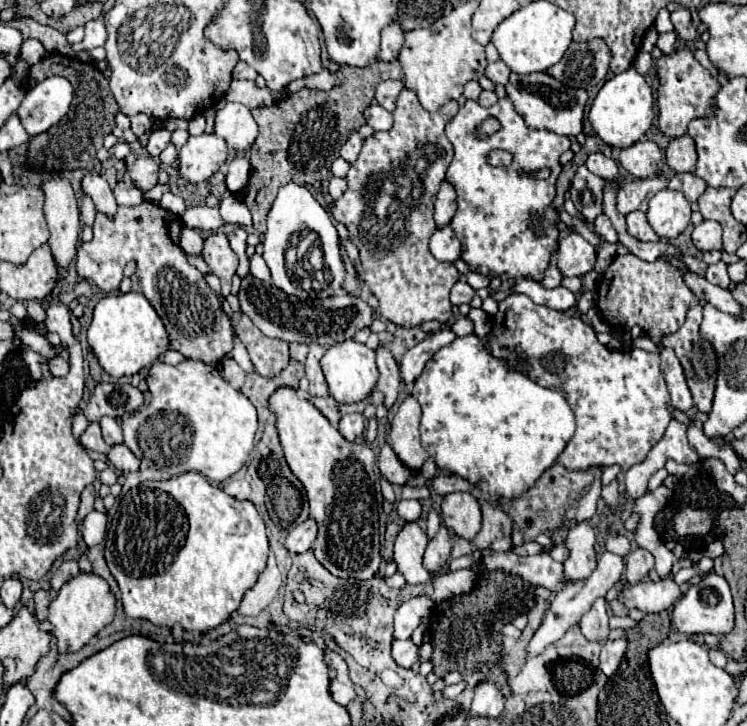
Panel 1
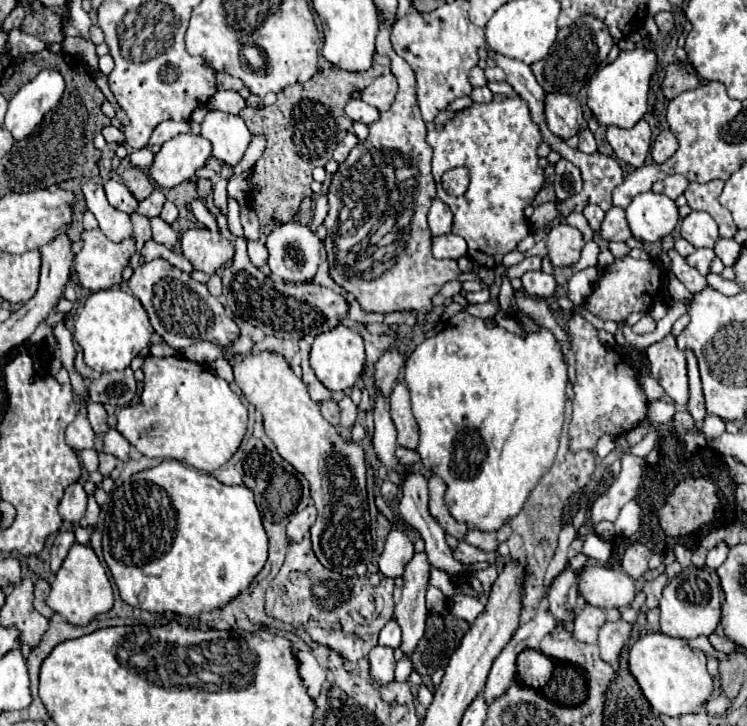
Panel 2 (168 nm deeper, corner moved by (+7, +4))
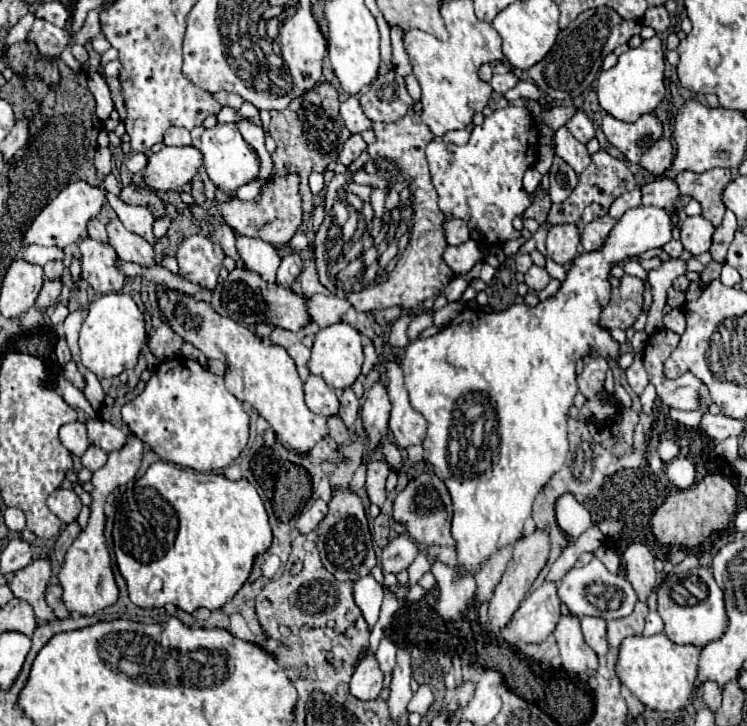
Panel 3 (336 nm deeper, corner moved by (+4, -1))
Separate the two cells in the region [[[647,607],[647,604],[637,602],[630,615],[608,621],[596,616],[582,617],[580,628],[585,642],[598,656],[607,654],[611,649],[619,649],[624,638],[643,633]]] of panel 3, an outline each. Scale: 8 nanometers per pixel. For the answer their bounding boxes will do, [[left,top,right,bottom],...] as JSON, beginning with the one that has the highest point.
[[606,602,647,650],[580,616,611,656]]

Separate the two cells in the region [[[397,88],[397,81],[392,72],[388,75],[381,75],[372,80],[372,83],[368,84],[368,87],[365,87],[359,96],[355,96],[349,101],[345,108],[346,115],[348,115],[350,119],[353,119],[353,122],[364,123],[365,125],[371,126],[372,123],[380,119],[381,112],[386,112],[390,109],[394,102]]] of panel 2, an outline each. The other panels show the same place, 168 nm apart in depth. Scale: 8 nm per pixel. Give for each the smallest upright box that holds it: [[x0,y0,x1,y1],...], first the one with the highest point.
[[361,72,397,112],[345,96,381,126]]

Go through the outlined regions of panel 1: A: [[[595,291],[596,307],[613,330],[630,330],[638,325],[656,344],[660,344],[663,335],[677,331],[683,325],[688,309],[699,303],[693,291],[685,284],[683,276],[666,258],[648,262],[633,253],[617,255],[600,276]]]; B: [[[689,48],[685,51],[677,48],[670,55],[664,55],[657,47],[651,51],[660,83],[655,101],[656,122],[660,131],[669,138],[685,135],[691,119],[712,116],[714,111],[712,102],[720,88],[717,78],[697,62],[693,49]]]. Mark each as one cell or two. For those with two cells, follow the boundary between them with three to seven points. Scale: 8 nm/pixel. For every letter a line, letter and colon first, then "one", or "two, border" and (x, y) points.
A: one
B: one

